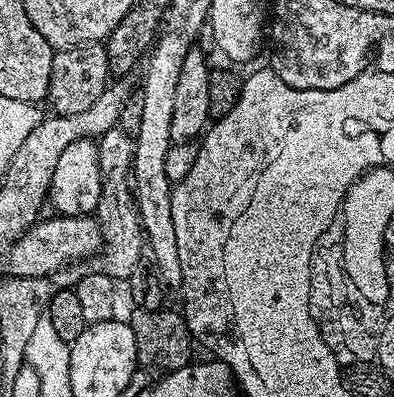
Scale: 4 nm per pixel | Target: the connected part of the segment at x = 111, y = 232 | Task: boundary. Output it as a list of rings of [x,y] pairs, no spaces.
[[[121,126],[108,130],[97,137],[100,174],[102,175],[102,193],[96,219],[102,225],[104,247],[96,260],[97,269],[108,274],[115,281],[127,281],[138,263],[144,258],[144,233],[142,220],[138,216],[138,206],[132,187],[132,169],[134,166],[134,138]]]

